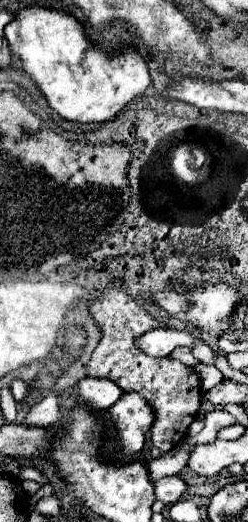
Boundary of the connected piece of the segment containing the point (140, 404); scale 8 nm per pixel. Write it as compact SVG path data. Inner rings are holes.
M124 393L108 411L106 419L118 427L122 459L134 459L146 441L146 433L154 423L150 403L142 401L138 393Z

